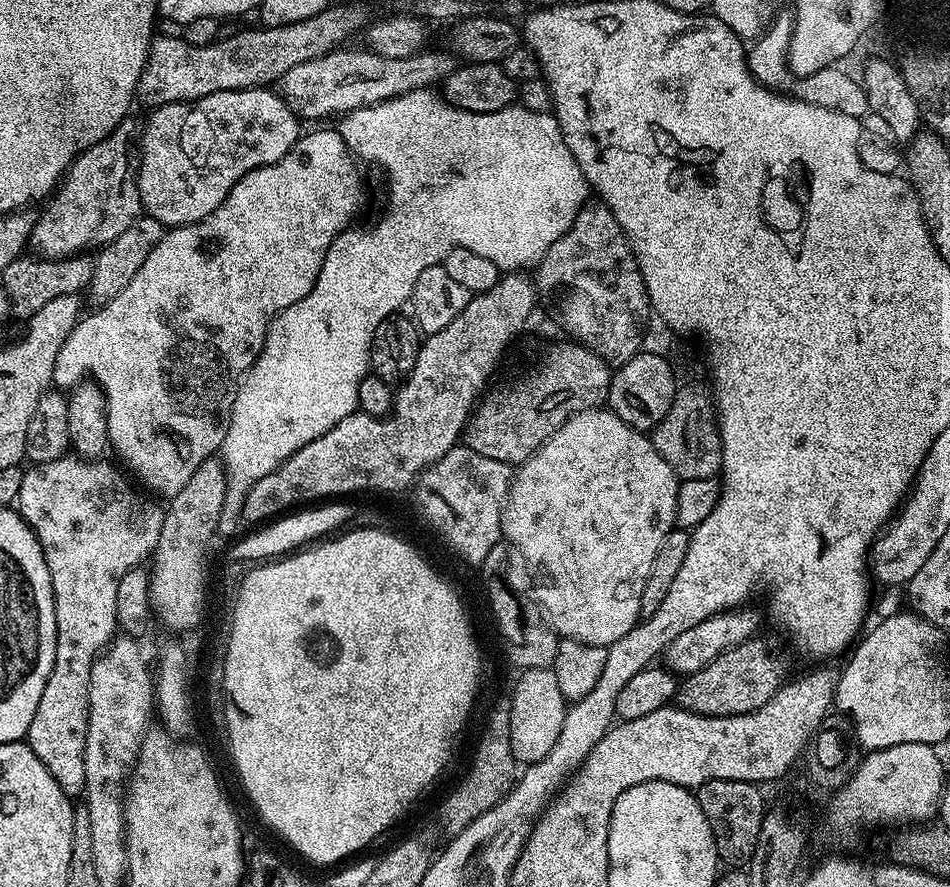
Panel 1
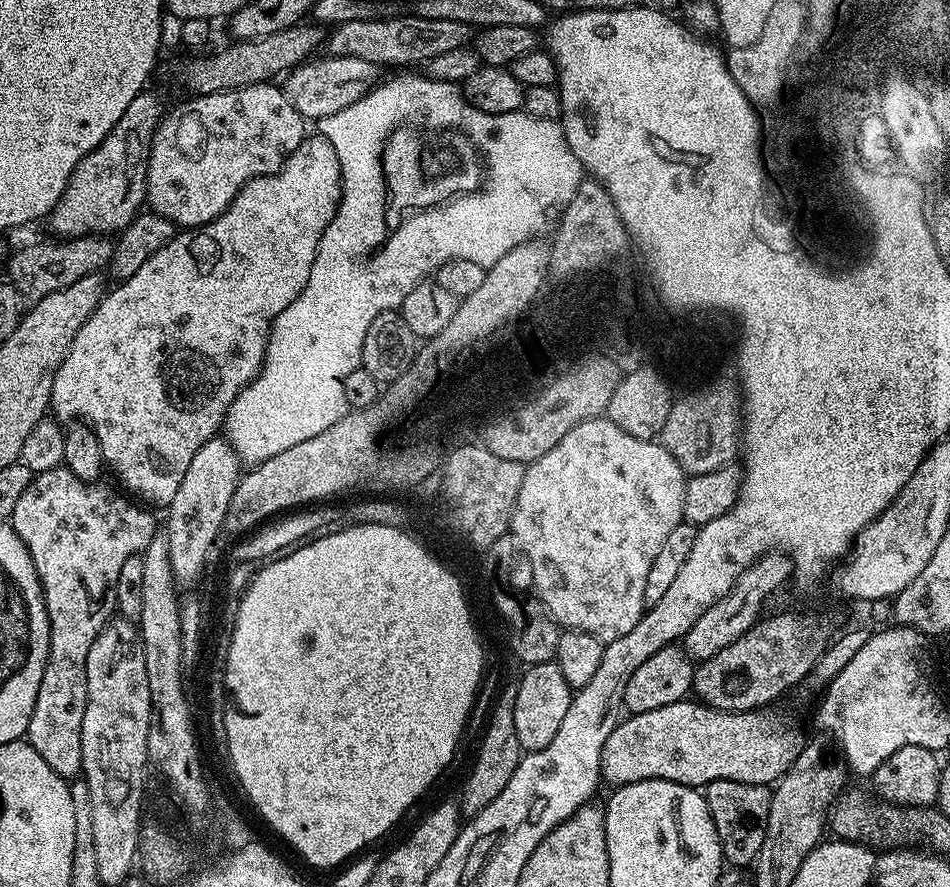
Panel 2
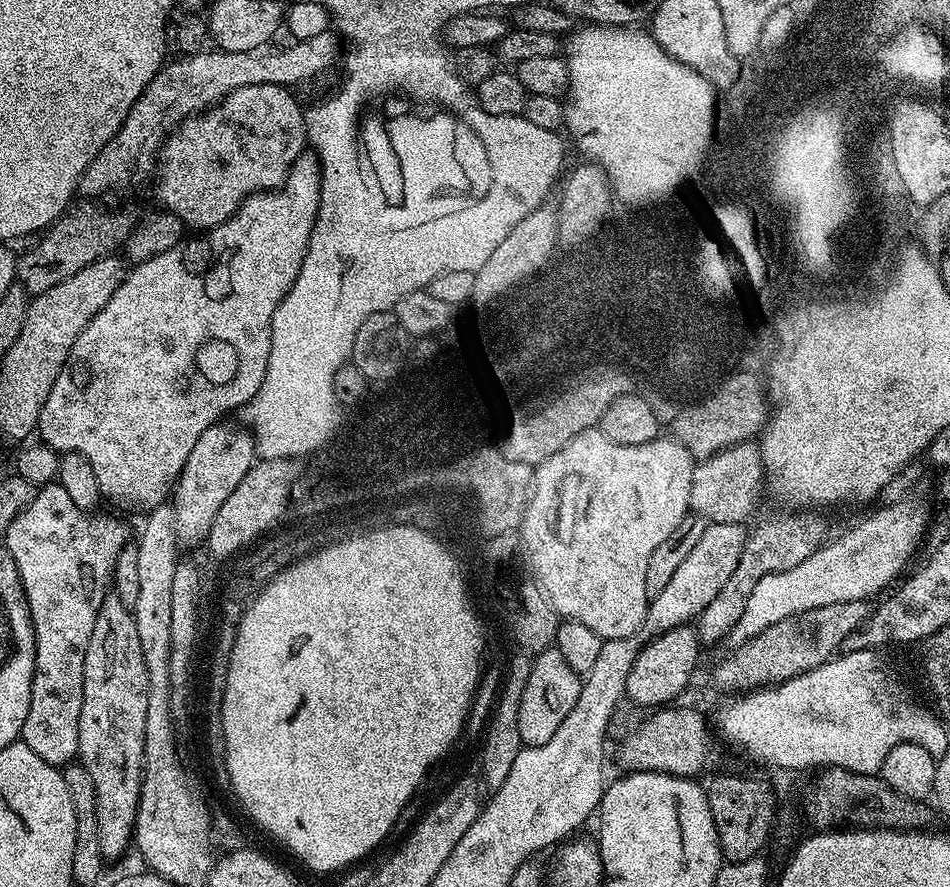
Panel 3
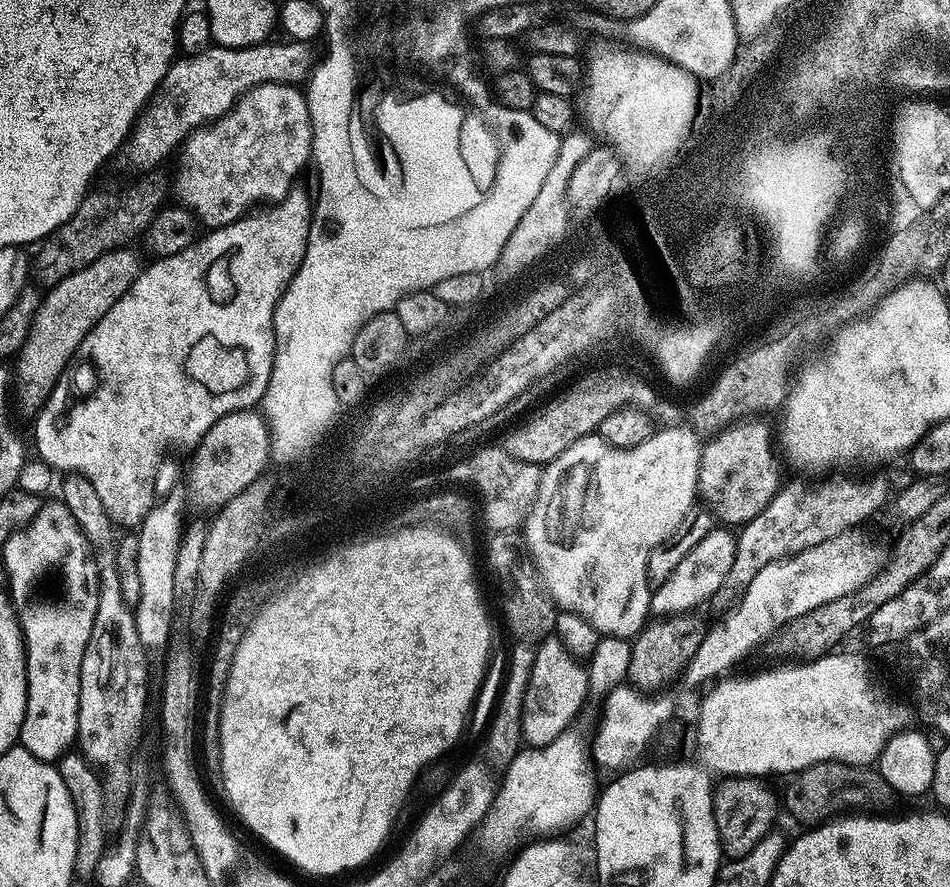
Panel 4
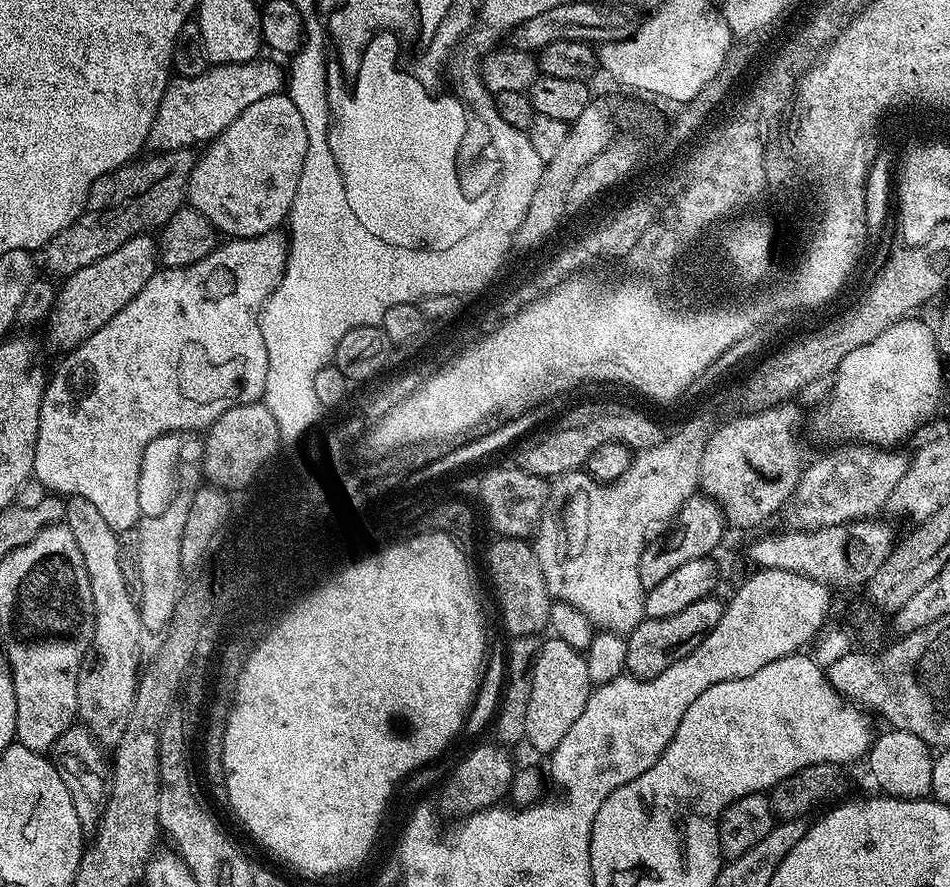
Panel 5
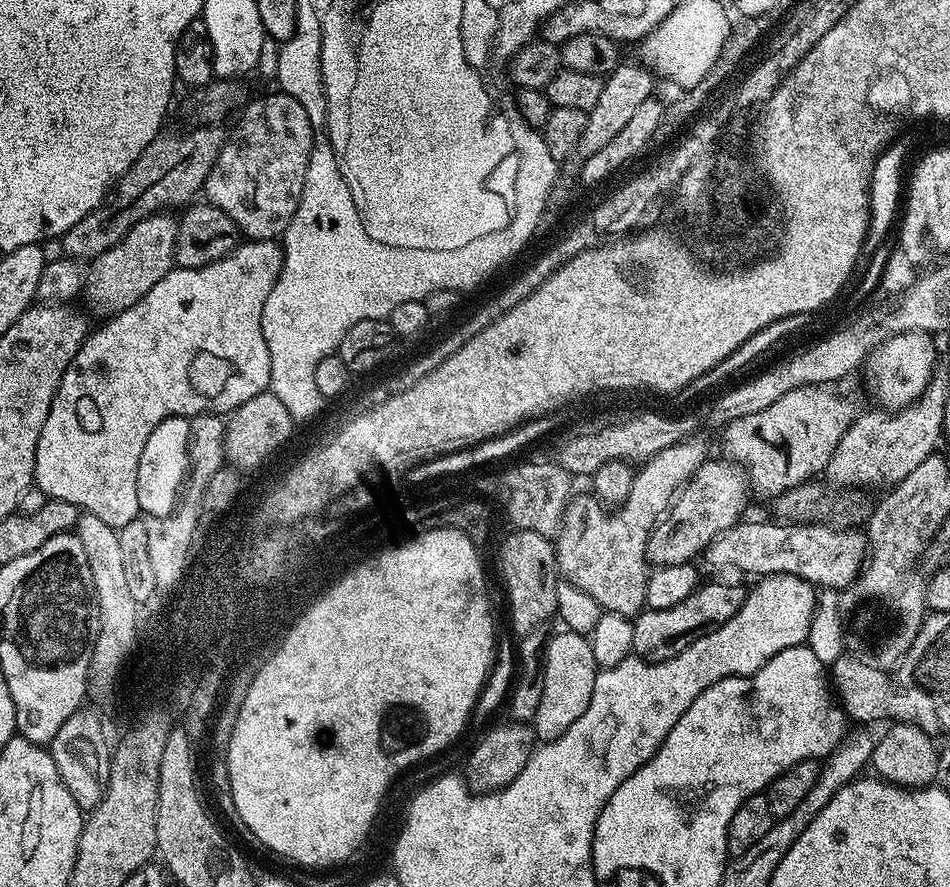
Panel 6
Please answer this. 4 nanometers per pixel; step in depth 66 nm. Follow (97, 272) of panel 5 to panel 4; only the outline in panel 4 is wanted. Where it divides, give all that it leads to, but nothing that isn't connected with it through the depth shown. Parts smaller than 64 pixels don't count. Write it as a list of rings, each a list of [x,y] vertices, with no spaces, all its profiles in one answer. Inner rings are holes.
[[[128,246],[110,250],[102,254],[102,258],[94,258],[90,266],[82,266],[82,270],[62,278],[43,293],[30,334],[14,358],[14,376],[20,379],[20,396],[26,407],[35,409],[48,399],[82,338],[90,334],[102,314],[106,314],[118,298],[132,289],[132,283],[138,278],[142,267],[139,254],[132,250]]]

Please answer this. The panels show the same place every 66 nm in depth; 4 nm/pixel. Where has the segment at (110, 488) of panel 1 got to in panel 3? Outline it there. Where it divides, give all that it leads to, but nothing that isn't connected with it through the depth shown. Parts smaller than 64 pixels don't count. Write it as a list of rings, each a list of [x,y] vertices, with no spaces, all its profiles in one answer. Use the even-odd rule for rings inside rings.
[[[58,482],[45,484],[33,495],[18,518],[10,522],[2,537],[3,547],[12,556],[24,588],[24,602],[36,635],[36,657],[34,678],[30,690],[30,710],[20,731],[20,740],[42,762],[67,766],[78,756],[78,718],[82,718],[82,686],[84,685],[84,663],[86,646],[90,646],[90,634],[94,634],[94,622],[98,622],[98,610],[110,588],[112,567],[124,544],[129,543],[128,528],[112,516],[100,520],[100,532],[92,525],[85,509],[72,501],[70,494]]]

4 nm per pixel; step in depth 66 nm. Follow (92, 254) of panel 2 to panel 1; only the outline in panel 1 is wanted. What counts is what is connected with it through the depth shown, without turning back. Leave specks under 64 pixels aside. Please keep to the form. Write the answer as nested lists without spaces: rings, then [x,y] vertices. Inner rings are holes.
[[[22,254],[14,262],[10,262],[10,266],[6,266],[2,274],[2,286],[12,304],[13,313],[17,317],[27,318],[42,310],[42,306],[46,306],[46,302],[52,301],[53,298],[83,293],[94,272],[92,261],[93,257],[88,254],[59,258],[41,258],[36,254]]]

